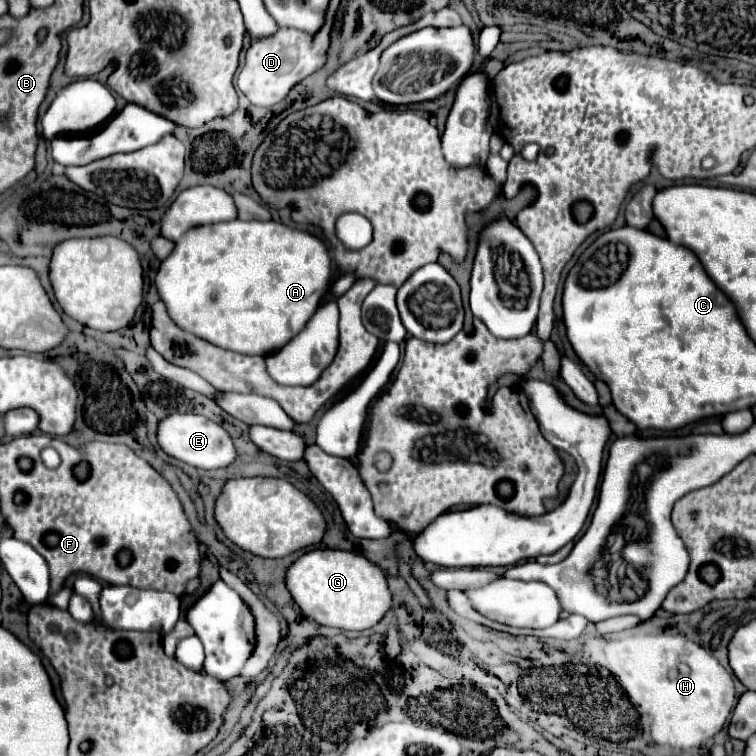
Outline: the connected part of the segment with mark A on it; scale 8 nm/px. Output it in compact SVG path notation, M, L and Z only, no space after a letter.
M227 221L191 229L183 235L173 253L161 263L157 291L165 301L171 319L185 331L209 343L243 355L269 355L295 337L313 317L315 309L333 285L333 259L323 239L287 227L277 221Z

